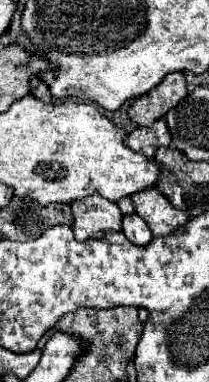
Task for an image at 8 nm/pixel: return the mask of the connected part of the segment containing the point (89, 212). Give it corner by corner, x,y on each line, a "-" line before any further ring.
92,194
80,202
72,202
76,222
72,226
78,240
104,238
106,232
122,230
122,212
116,202
108,202
100,194

